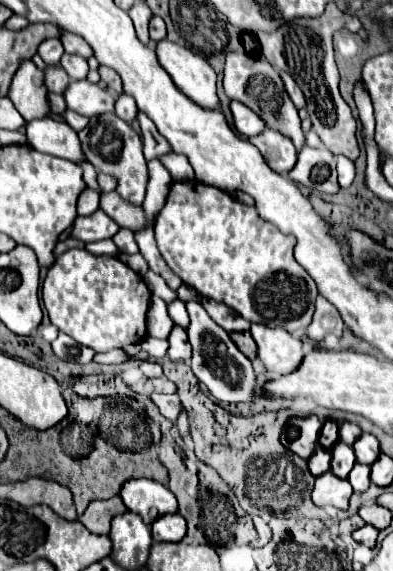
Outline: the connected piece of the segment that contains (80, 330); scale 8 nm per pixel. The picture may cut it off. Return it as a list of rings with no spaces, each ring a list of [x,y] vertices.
[[[79,248],[67,250],[49,268],[41,296],[51,322],[95,352],[139,344],[147,336],[151,292],[143,278],[115,256],[95,256]]]

